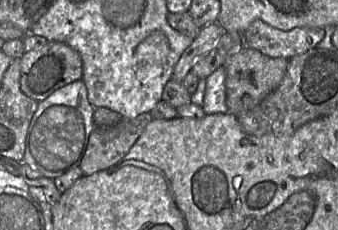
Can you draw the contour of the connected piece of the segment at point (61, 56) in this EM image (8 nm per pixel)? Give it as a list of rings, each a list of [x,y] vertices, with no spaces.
[[[48,42],[45,46],[25,52],[20,58],[20,87],[28,97],[41,102],[56,90],[82,79],[83,62],[79,53],[69,45],[60,42]]]

